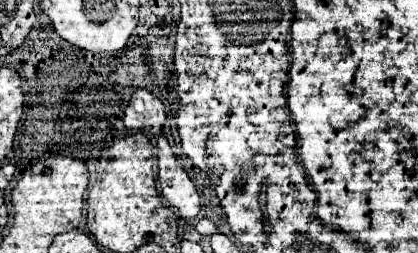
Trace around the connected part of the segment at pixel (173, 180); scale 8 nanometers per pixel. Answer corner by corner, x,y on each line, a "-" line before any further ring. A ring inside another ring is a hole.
182,168
162,170
158,180
160,180
162,196
168,202
168,206
176,208
178,214
186,220
198,216
200,198
198,198
198,192
196,192
190,176

